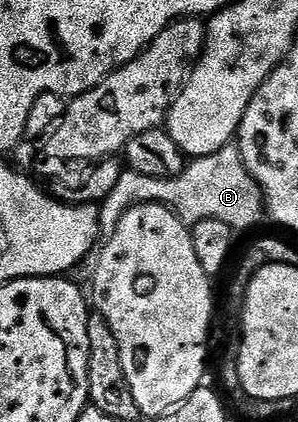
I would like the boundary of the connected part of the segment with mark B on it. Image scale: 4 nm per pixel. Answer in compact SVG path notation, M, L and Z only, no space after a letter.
M234 145L221 147L211 155L191 158L186 168L171 179L144 177L144 173L123 169L120 181L116 181L112 193L108 193L108 197L100 204L102 235L111 235L116 225L120 225L120 217L124 217L128 209L141 203L163 203L187 225L209 219L224 221L224 225L228 225L236 233L250 231L264 219L262 191L252 173L248 173L238 148Z

